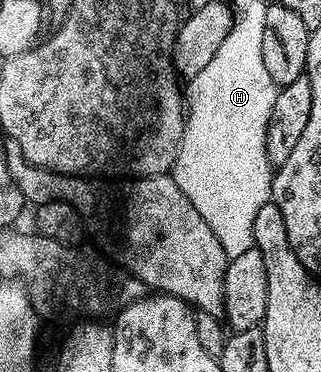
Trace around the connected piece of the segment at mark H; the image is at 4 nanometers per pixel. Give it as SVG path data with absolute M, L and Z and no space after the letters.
M223 45L216 59L189 85L186 134L172 176L212 227L227 258L233 259L255 248L256 215L272 201L276 169L270 163L266 140L280 86L268 73L264 49L226 49Z

